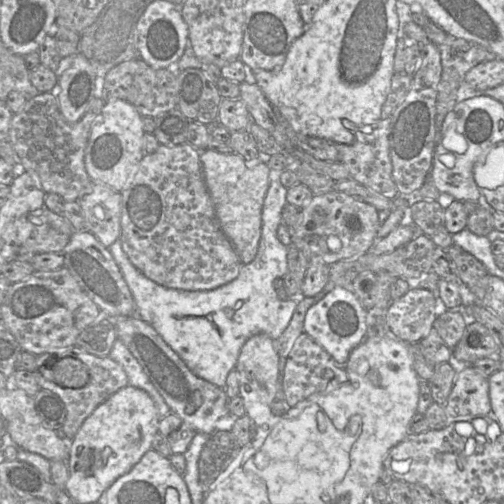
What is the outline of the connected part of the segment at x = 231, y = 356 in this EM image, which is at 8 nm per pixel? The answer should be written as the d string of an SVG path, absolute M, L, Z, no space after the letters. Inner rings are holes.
M280 180L270 182L262 209L261 238L255 258L242 265L234 280L213 290L184 291L166 288L146 277L133 265L123 250L120 238L108 247L131 290L136 304L136 315L157 331L196 376L220 388L226 388L227 376L235 369L244 343L259 333L265 333L274 341L277 340L287 328L296 309L297 299L281 300L273 286L276 278L283 277L288 272L288 246L277 238L277 228L282 223L282 210L287 203L286 195L287 188Z

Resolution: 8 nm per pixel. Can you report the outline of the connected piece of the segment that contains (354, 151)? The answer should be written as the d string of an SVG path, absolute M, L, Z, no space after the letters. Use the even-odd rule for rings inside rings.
M380 119L372 125L370 133L357 131L352 144L335 144L339 154L339 161L349 170L352 179L362 185L382 194L389 199L399 196L398 188L393 181L392 163L389 148L390 119Z

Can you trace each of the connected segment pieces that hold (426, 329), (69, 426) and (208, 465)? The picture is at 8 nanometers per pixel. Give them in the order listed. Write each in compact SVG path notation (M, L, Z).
M412 288L400 298L392 300L387 310L387 323L391 331L406 342L419 343L427 337L437 319L434 294L425 288Z
M77 346L62 348L61 352L50 353L53 354L51 358L63 357L73 357L82 363L84 363L88 368L89 381L87 384L81 388L64 388L55 382L50 382L45 379L42 374L37 371L35 373L35 378L37 379L40 387L55 393L63 401L66 407L67 415L63 425L63 432L66 434L67 438L73 439L77 431L81 427L84 420L103 402L105 402L110 396L116 393L119 389L129 385L128 377L123 369L123 367L113 359L106 357L99 357L89 353L86 353Z
M216 430L202 448L198 460L200 485L204 493L215 487L218 477L238 456L243 445L231 431Z

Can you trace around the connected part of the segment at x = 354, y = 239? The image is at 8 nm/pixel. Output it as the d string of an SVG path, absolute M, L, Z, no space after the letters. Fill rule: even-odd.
M333 190L325 194L314 195L310 203L301 208L299 224L288 226L292 244L302 250L310 259L322 259L326 264L363 255L371 250L381 226L378 212L373 205L340 191Z

